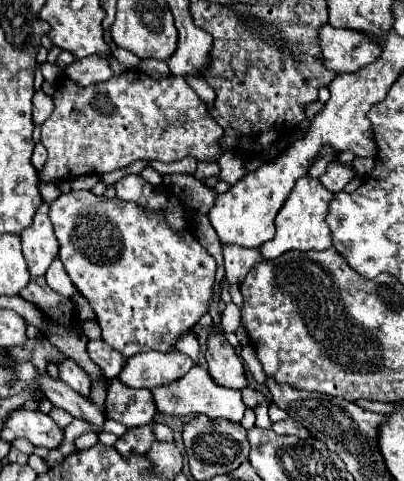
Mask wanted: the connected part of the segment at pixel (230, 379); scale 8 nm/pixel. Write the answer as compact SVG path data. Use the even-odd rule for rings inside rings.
M213 327L207 337L207 371L209 375L223 387L243 389L247 387L247 379L243 373L243 363L235 355L235 349L227 343L223 327Z

